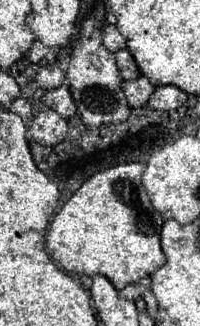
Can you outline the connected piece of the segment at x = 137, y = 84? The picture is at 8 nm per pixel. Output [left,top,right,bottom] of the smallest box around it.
[125,75,155,105]

